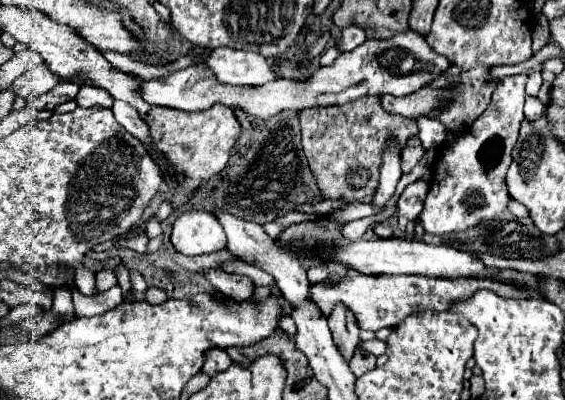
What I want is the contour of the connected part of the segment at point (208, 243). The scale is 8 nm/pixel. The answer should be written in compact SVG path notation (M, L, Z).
M189 210L175 220L171 242L177 252L187 256L211 254L225 248L225 232L213 214Z

